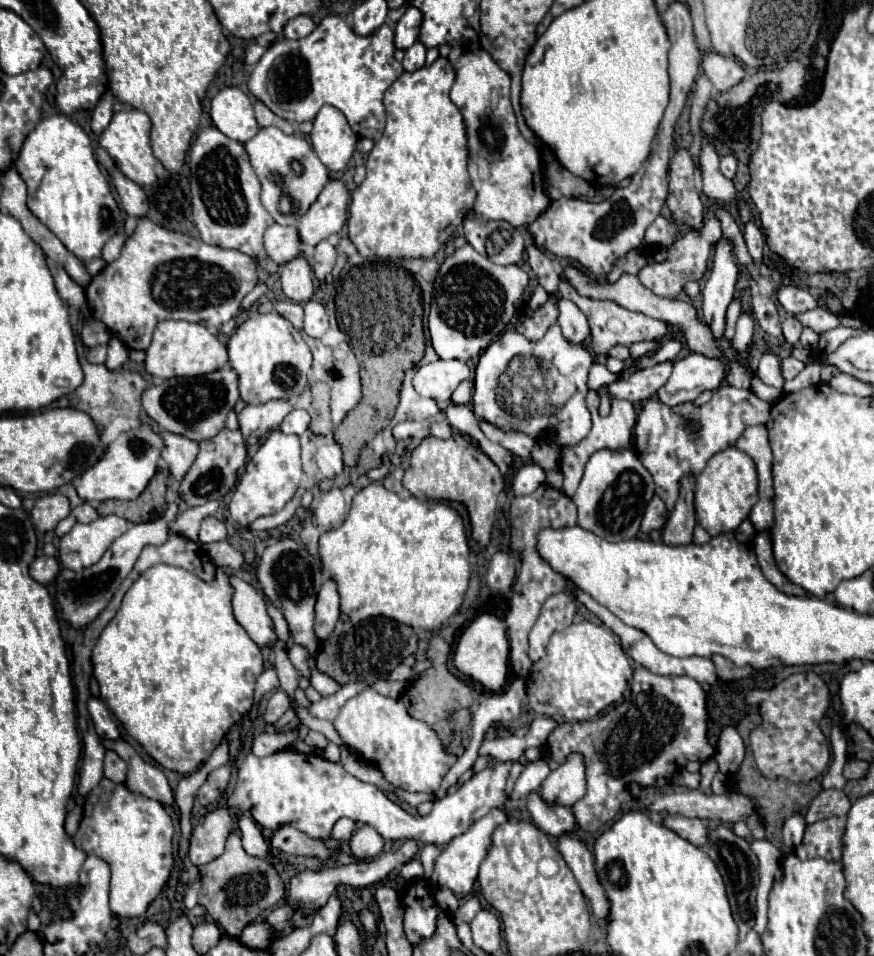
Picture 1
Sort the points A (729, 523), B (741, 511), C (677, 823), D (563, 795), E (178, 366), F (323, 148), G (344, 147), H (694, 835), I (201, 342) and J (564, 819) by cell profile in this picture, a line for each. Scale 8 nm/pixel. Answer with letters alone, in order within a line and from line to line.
A B
C H
D
E I
F G
J

